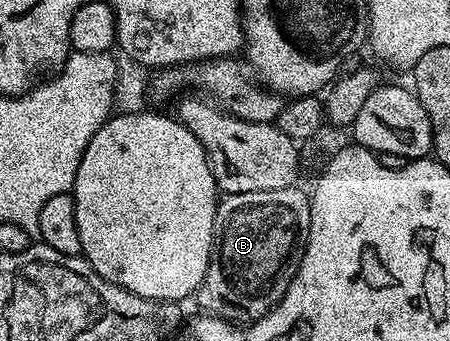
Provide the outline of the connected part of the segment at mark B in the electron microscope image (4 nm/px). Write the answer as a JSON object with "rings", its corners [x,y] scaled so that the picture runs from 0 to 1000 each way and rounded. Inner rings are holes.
{"rings":[[[653,543],[584,566],[493,569],[482,587],[473,739],[433,880],[449,915],[529,953],[582,935],[638,859],[678,739],[691,625],[689,575]]]}

